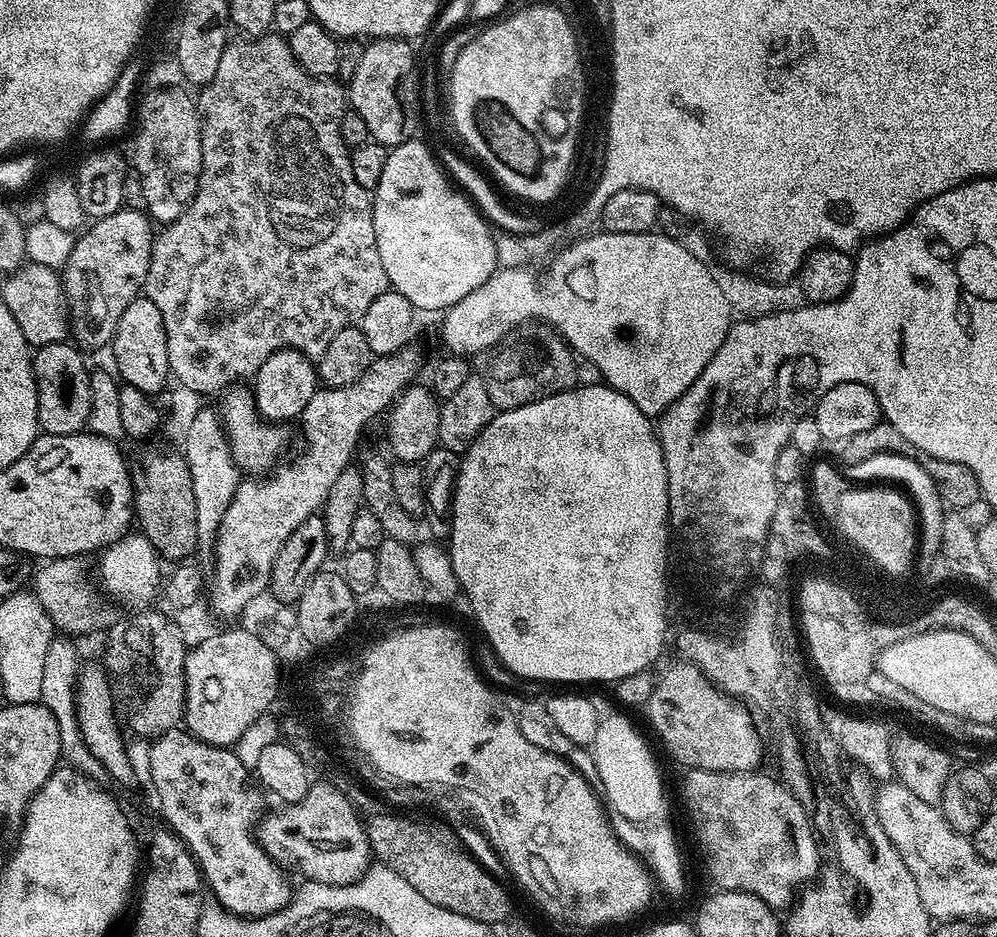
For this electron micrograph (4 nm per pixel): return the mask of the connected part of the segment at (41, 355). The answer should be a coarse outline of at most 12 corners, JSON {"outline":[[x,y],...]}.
{"outline":[[75,343],[35,349],[38,428],[87,429],[90,378]]}

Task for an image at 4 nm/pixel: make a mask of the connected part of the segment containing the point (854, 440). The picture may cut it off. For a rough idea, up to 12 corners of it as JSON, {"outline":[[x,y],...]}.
{"outline":[[886,422],[829,440],[845,469],[873,454],[900,452],[934,478],[949,509],[981,503],[978,478],[962,462],[934,458]]}

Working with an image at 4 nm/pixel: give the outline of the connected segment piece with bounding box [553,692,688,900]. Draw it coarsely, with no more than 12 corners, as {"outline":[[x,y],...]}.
{"outline":[[558,694],[612,832],[678,900],[688,880],[662,774],[626,714]]}

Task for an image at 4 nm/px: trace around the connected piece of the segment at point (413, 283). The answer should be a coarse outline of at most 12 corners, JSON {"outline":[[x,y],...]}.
{"outline":[[419,138],[372,196],[391,291],[447,310],[498,270],[493,229]]}

